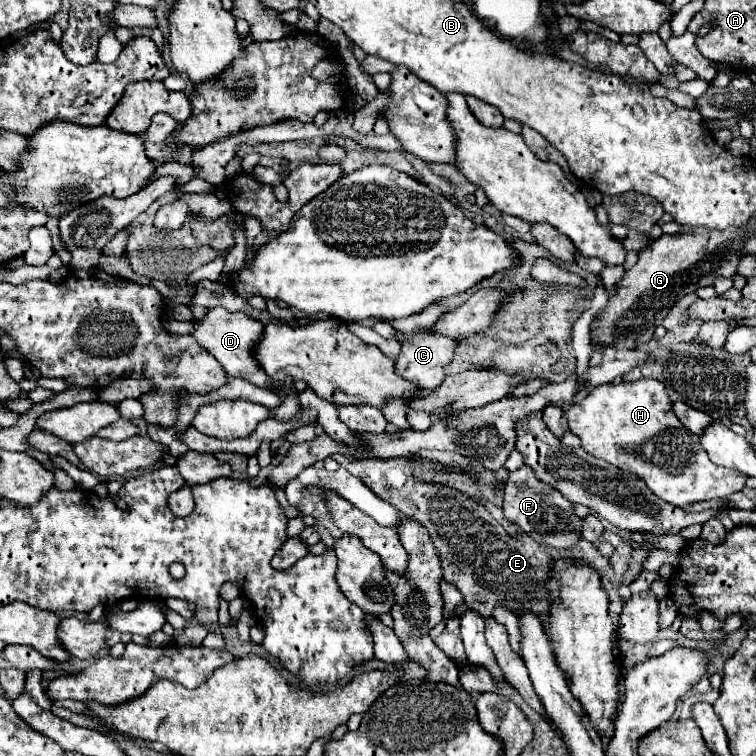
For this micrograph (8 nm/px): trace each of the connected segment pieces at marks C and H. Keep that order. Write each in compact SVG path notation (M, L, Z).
M435 301L423 313L411 315L411 317L401 319L401 321L393 321L393 325L405 335L401 355L397 357L397 371L405 379L413 379L415 383L419 383L421 389L439 387L445 379L445 367L453 361L453 355L455 355L457 341L443 337L443 335L431 335L431 315L443 315L445 309L447 307L443 301Z
M639 379L633 383L621 381L621 383L599 385L587 397L567 407L567 421L569 421L569 429L575 435L579 435L581 447L587 453L619 467L621 471L639 475L647 483L647 487L655 495L659 495L659 499L671 505L685 509L697 501L727 499L731 493L737 493L745 487L745 479L747 479L745 475L711 463L711 459L707 457L707 451L703 449L699 441L699 435L687 431L687 427L683 427L683 423L679 423L677 415L671 411L671 399L667 395L667 389L657 379Z

